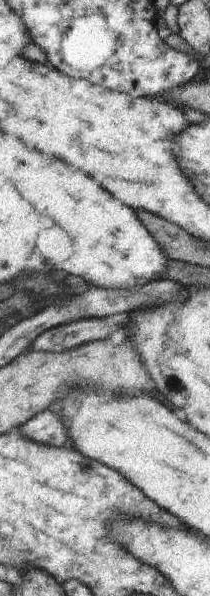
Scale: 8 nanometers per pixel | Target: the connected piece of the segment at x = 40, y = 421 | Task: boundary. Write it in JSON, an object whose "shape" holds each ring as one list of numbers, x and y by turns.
{"shape":[[54,410,42,412,34,420,30,420,22,430,32,440,38,440,38,442,44,442,44,444,48,442,48,444,54,444,54,446,64,446,68,442,68,436,70,436,70,430,66,428,64,420]]}

